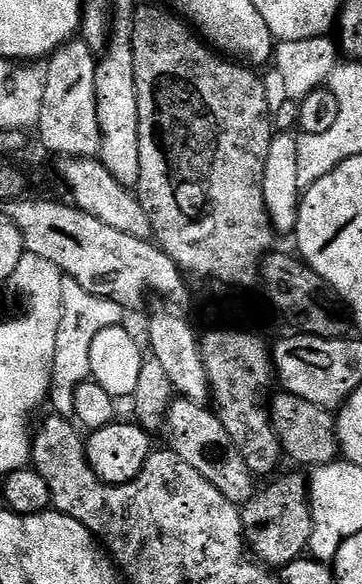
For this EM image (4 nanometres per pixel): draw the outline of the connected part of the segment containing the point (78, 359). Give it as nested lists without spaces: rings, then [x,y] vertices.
[[[63,277],[62,280],[62,315],[60,328],[56,332],[56,356],[50,381],[49,405],[54,405],[53,413],[58,416],[70,416],[74,413],[76,390],[82,382],[90,378],[90,349],[92,340],[104,332],[104,328],[123,325],[124,311],[120,304],[111,298],[101,298],[90,294],[76,280]]]

